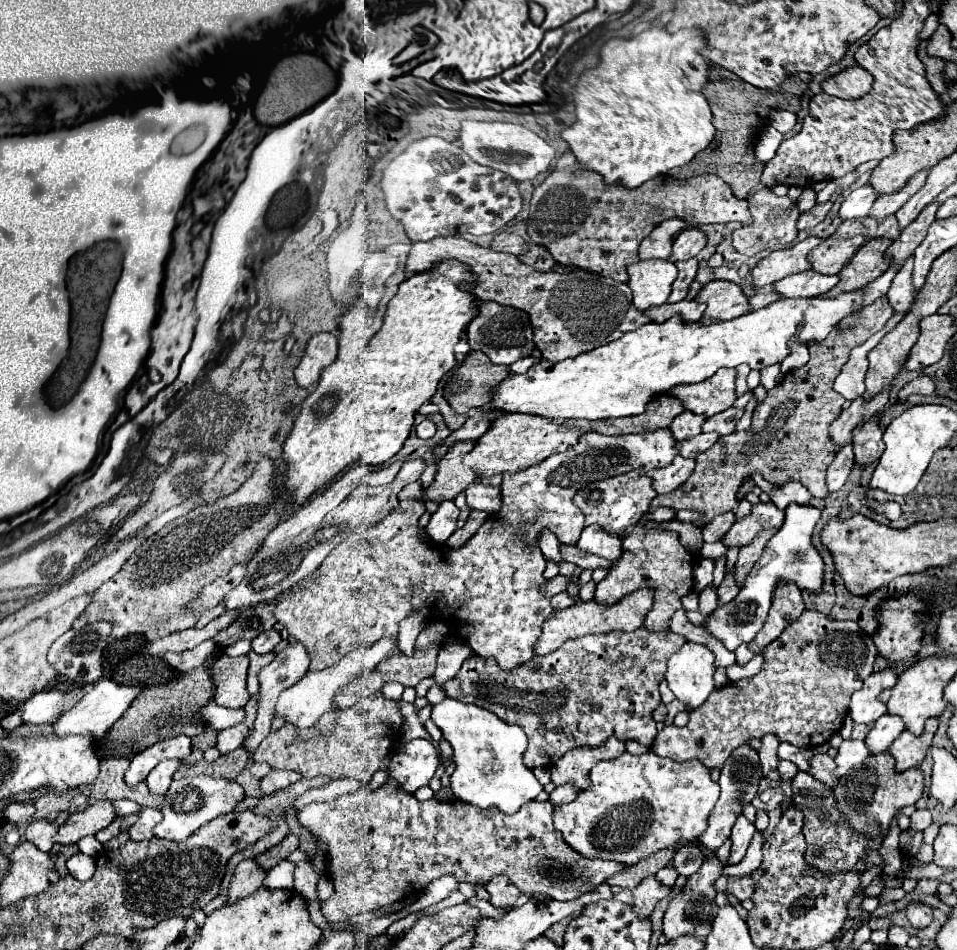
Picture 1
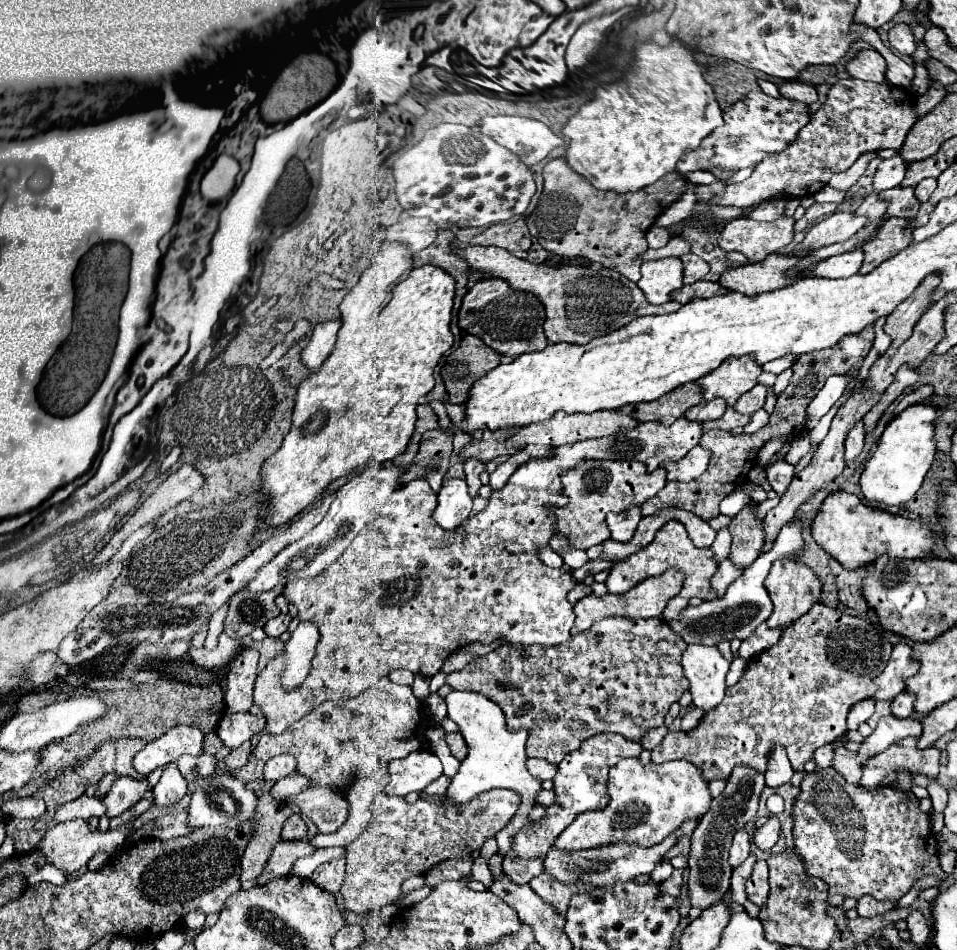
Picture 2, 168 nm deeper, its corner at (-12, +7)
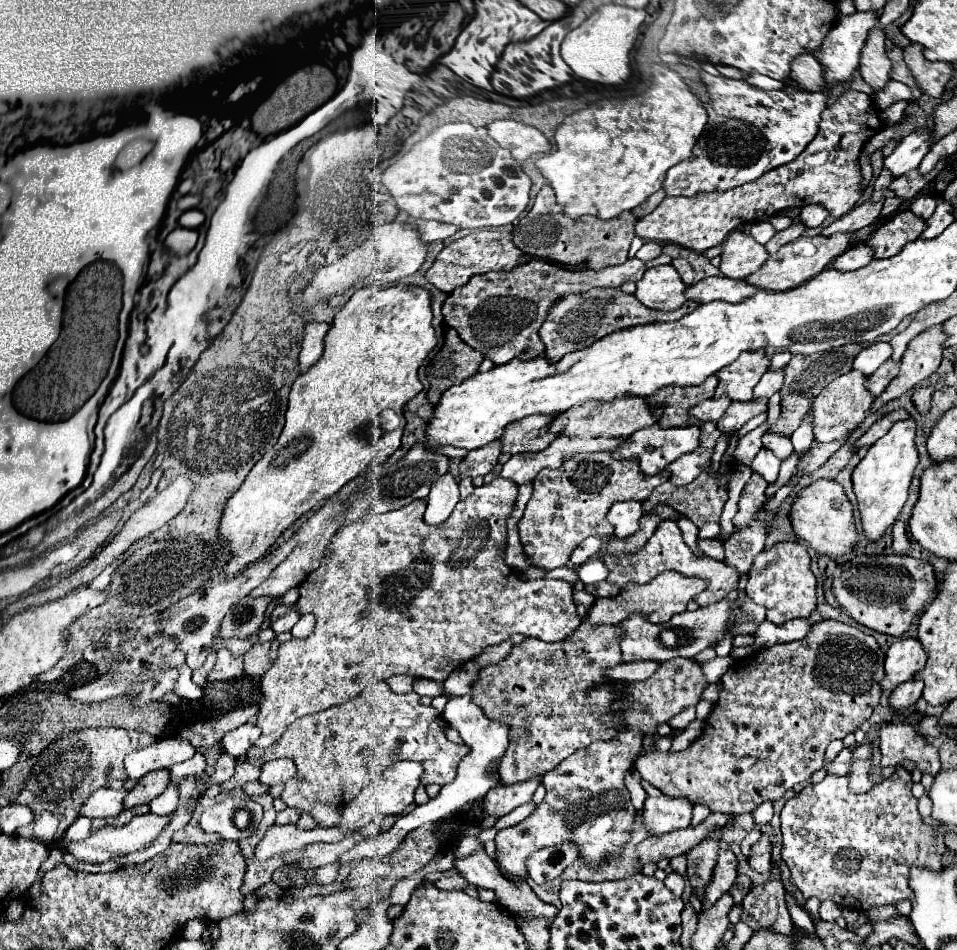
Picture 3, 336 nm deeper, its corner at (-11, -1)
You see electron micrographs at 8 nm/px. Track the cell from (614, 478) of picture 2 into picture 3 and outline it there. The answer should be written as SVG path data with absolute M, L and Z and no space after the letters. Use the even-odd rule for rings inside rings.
M610 452L574 456L572 460L564 460L564 466L558 470L540 472L534 480L534 494L518 522L520 540L528 558L544 570L566 566L570 554L588 536L612 534L612 526L606 520L612 504L624 500L644 502L666 480L668 476L664 472L644 476L638 460L614 460Z

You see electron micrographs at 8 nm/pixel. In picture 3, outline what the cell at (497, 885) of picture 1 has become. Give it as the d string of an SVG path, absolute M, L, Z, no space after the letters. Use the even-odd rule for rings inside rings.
M620 732L620 736L616 736L616 740L590 744L588 748L574 752L568 760L562 760L554 770L546 772L542 776L542 784L546 786L546 798L536 806L536 810L524 822L520 822L512 828L504 828L496 836L496 862L500 864L500 868L504 868L504 872L508 872L508 876L526 878L528 876L528 870L526 870L528 858L534 852L538 852L546 846L556 846L564 840L576 842L580 848L580 854L592 866L600 864L608 856L620 854L620 848L630 838L628 832L632 830L634 816L636 816L636 810L630 804L630 792L624 786L624 776L630 770L630 766L634 764L636 756L640 754L640 748L642 748L640 732Z

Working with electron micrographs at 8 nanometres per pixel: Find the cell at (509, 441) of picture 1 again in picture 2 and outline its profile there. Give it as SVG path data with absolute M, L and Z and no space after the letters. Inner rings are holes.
M621 410L617 412L591 412L591 414L565 414L565 412L557 412L555 416L551 416L545 422L537 422L537 424L527 424L521 426L521 430L517 434L513 434L509 440L505 440L507 448L519 448L523 450L529 444L547 444L547 446L561 446L561 444L573 444L585 438L603 438L603 436L611 436L621 428L635 428L639 422L633 420L631 416L623 414Z

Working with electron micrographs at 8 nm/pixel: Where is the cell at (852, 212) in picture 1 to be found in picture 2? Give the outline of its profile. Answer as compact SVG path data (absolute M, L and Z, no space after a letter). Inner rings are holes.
M895 152L895 156L881 160L877 172L875 172L875 180L873 180L873 190L881 192L887 188L895 188L901 184L901 180L905 178L907 172L907 164L901 158L899 152Z

